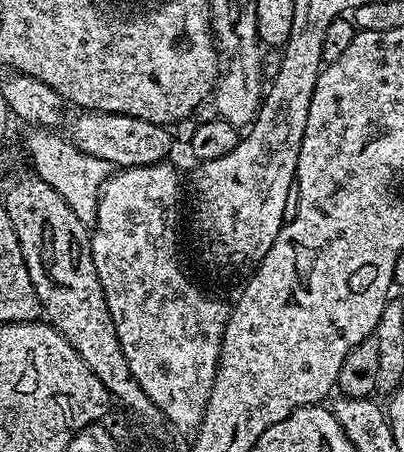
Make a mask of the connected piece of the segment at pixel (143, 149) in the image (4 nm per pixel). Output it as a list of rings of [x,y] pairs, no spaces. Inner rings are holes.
[[[86,112],[73,120],[73,145],[95,158],[103,158],[111,166],[118,169],[160,164],[172,146],[173,140],[169,137],[170,129],[160,124],[152,124],[143,118],[111,114],[110,112]]]

